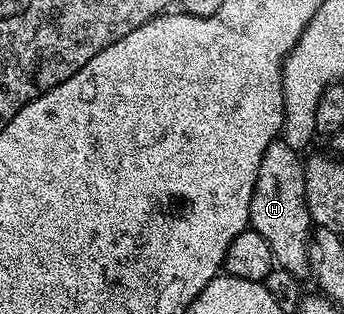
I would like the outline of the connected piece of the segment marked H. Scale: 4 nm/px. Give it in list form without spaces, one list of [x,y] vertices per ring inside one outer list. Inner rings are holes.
[[[285,141],[268,145],[260,173],[256,177],[256,189],[252,193],[249,230],[260,233],[274,254],[275,264],[281,270],[305,280],[310,275],[310,244],[312,222],[306,200],[306,165],[303,156]]]

